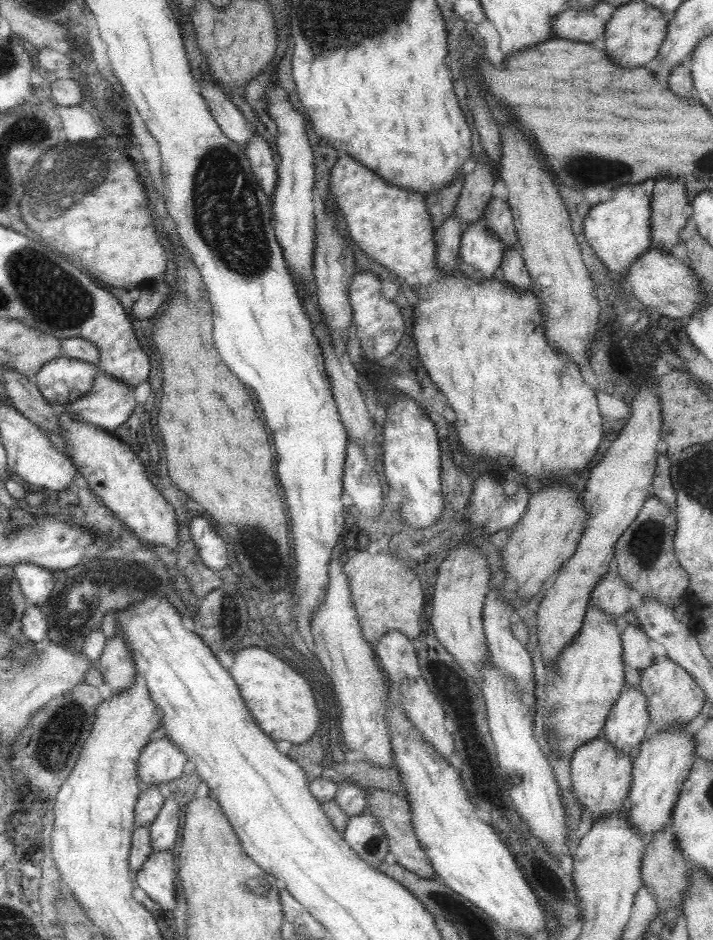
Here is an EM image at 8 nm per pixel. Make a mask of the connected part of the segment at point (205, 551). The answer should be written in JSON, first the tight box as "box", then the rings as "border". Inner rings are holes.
{"box":[189,513,229,572],"border":[[[201,513],[190,516],[189,536],[197,548],[203,566],[217,572],[229,564],[224,536],[215,530],[206,516]]]}

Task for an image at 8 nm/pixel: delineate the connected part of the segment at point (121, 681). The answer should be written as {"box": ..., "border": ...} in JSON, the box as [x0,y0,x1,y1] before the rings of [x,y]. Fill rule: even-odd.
{"box":[97,631,135,696],"border":[[[115,631],[105,641],[101,655],[99,655],[97,669],[103,677],[104,684],[110,688],[110,696],[120,694],[125,687],[133,683],[135,665],[129,653],[123,635]]]}

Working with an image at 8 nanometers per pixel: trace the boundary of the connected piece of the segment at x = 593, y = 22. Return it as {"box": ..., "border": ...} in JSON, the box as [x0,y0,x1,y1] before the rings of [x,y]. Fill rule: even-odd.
{"box":[552,7,604,43],"border":[[[565,7],[559,10],[552,21],[552,36],[568,41],[589,43],[603,35],[604,25],[591,9]]]}

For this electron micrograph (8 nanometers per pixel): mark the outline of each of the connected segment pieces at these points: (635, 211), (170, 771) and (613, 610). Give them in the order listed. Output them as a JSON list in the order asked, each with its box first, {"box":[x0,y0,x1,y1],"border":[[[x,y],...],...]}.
[{"box":[582,184,650,282],"border":[[[625,184],[614,187],[611,190],[611,196],[605,198],[605,201],[599,202],[597,205],[592,206],[587,212],[587,215],[583,218],[582,232],[584,240],[590,247],[590,250],[594,252],[601,265],[606,269],[606,272],[611,274],[615,282],[620,282],[624,278],[628,267],[636,262],[637,258],[650,248],[650,211],[649,202],[650,198],[647,198],[641,190],[641,186],[638,184]]]},{"box":[138,734,187,792],"border":[[[165,734],[149,741],[138,757],[139,792],[147,786],[159,785],[177,778],[187,762],[187,758],[169,742]]]},{"box":[588,571,629,625],"border":[[[613,571],[605,573],[591,590],[588,605],[599,607],[603,613],[613,617],[618,625],[623,624],[623,616],[629,608],[627,594],[629,585]]]}]

